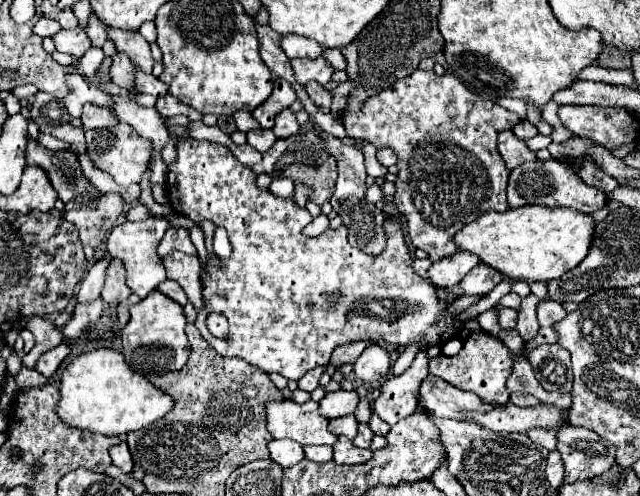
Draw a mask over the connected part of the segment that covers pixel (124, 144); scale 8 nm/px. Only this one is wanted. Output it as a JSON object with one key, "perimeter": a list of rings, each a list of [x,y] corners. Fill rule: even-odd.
{"perimeter":[[[118,123],[112,129],[94,129],[86,131],[86,143],[88,143],[88,155],[90,159],[106,173],[114,177],[114,181],[122,187],[128,187],[132,183],[140,183],[142,173],[146,169],[146,163],[152,155],[152,141],[142,139],[130,125]]]}

